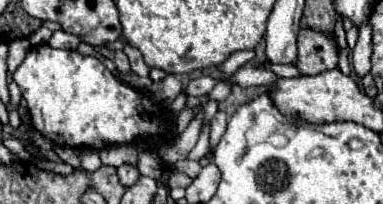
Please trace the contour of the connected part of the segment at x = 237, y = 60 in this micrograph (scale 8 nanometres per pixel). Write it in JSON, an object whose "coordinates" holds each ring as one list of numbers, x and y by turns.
{"coordinates":[[246,49,246,51,236,51,234,55,230,55,222,65,220,69,226,73,226,77,232,77,244,63,248,63,250,59,254,59,254,51,252,49]]}

